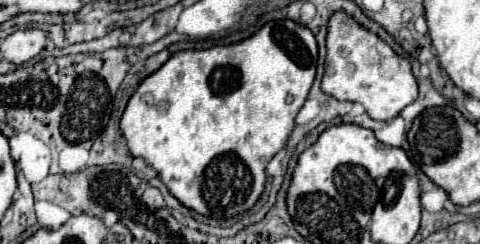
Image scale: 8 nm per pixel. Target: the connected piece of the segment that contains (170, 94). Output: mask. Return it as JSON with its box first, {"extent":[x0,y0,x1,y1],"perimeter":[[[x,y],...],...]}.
{"extent":[120,19,318,217],"perimeter":[[[280,19],[280,21],[268,21],[266,25],[262,25],[252,37],[242,39],[234,45],[214,45],[210,49],[188,49],[188,51],[176,51],[160,69],[156,69],[152,75],[148,75],[138,89],[132,93],[132,97],[128,99],[128,105],[122,113],[120,119],[120,131],[128,141],[128,149],[134,157],[142,155],[146,159],[146,163],[150,167],[156,169],[156,173],[160,175],[160,179],[166,183],[166,187],[170,189],[170,193],[182,201],[186,207],[194,209],[200,215],[206,217],[232,217],[238,213],[248,211],[256,199],[260,197],[264,183],[266,183],[266,173],[264,167],[266,163],[286,145],[288,135],[294,127],[294,119],[300,111],[300,107],[306,101],[306,95],[312,87],[312,81],[316,77],[316,57],[318,57],[318,47],[316,47],[316,39],[312,35],[312,31],[292,19]]]}

